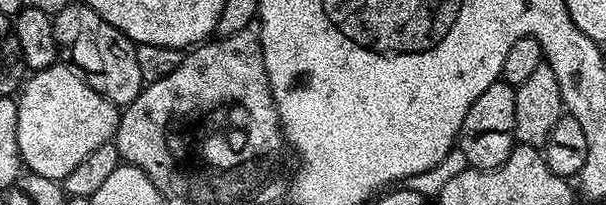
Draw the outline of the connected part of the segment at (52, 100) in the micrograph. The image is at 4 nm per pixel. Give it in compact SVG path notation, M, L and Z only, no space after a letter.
M68 65L29 74L18 92L20 161L33 175L63 181L92 150L115 140L119 124L116 104L99 95Z

